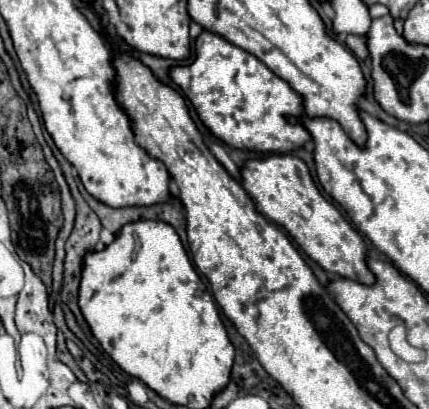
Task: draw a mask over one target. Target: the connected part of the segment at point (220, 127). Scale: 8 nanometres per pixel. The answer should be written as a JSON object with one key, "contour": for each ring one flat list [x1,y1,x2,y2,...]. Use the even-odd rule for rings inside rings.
{"contour":[[204,30,196,38,194,62,172,66,168,76,192,102,202,124,220,142,232,148,250,152,292,152,310,140,304,126,286,120,288,116,302,114,300,96,256,56,230,44,218,34]]}

